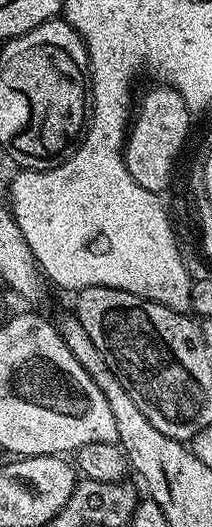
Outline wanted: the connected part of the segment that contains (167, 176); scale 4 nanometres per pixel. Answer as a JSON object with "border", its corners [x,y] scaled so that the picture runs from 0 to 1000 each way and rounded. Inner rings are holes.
{"border":[[[792,161],[722,165],[665,190],[637,195],[637,209],[618,218],[618,231],[599,243],[580,292],[599,328],[637,336],[675,359],[726,366],[764,366],[797,355],[816,340],[816,315],[835,309],[835,292],[892,256],[892,201],[863,192],[840,173]]]}

